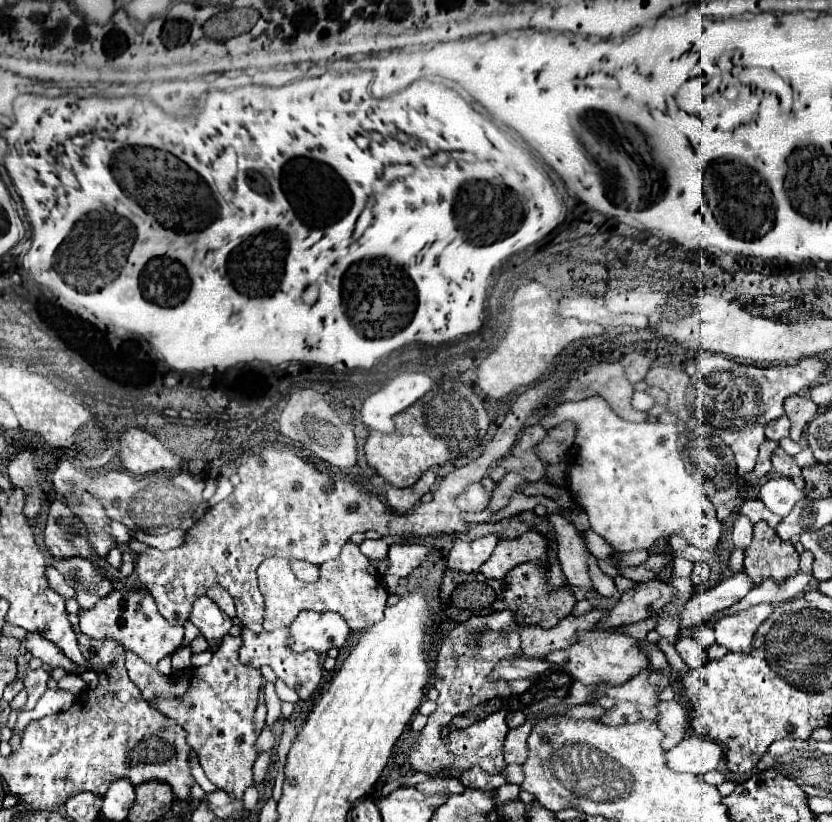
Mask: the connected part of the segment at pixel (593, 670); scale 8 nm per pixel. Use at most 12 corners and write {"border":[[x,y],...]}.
{"border":[[580,633],[546,661],[584,685],[622,685],[650,667],[628,635]]}

